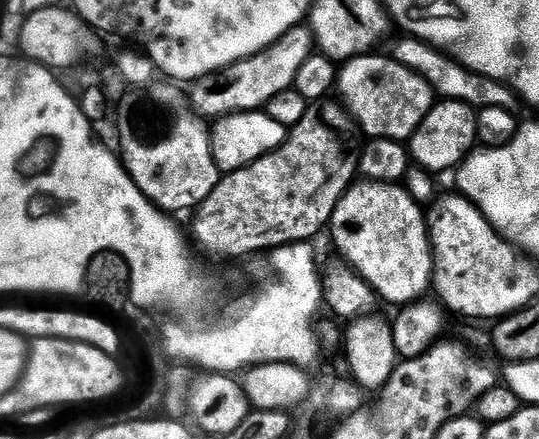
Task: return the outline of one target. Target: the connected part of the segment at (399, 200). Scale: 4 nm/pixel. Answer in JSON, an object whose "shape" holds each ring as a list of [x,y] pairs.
{"shape":[[[366,179],[352,184],[333,211],[330,233],[332,243],[339,248],[338,256],[346,261],[382,300],[384,297],[385,300],[392,301],[395,307],[402,307],[418,302],[422,298],[419,296],[426,289],[432,288],[435,263],[431,255],[431,237],[427,234],[427,219],[420,202],[414,201],[402,184],[386,185],[383,181]]]}

